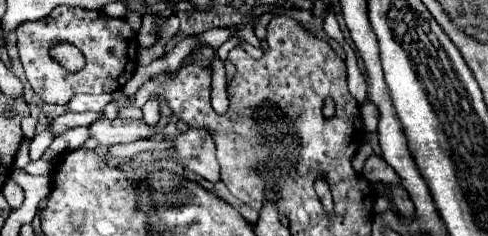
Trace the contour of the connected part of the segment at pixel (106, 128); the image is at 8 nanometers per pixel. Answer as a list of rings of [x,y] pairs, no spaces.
[[[98,119],[88,125],[90,137],[94,137],[102,147],[114,143],[130,143],[136,139],[148,139],[154,135],[154,129],[146,127],[144,121],[136,119]]]

